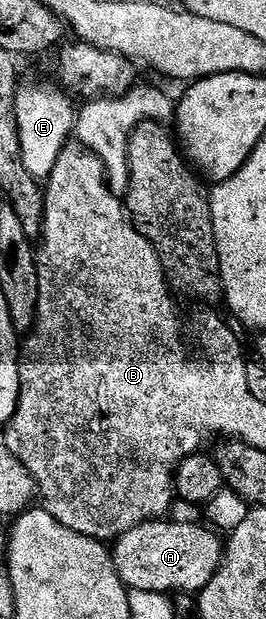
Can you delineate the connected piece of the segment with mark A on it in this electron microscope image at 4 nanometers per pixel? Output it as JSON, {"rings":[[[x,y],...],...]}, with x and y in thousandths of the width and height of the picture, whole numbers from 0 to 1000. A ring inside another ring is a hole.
{"rings":[[[643,837],[556,840],[421,874],[425,908],[489,953],[624,960],[752,960],[838,910],[838,872],[752,845],[677,847]]]}

